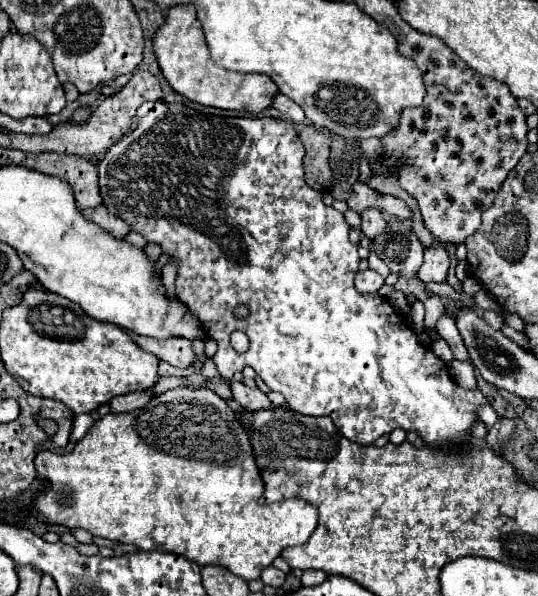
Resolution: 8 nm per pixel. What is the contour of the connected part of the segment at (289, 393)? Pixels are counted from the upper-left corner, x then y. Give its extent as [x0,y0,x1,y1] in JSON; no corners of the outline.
[98,101,488,453]

